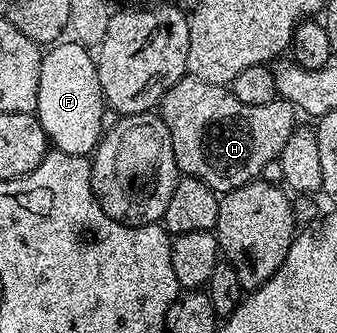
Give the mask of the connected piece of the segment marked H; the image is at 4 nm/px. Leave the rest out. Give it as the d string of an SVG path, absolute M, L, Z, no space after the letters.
M189 74L183 76L172 90L164 94L160 105L160 119L168 126L172 138L172 150L176 166L182 176L191 176L208 185L219 194L231 192L244 186L250 180L259 179L268 162L277 160L279 154L292 138L296 127L296 109L293 104L281 98L268 102L268 106L244 106L240 98L230 93L229 87L204 82Z

